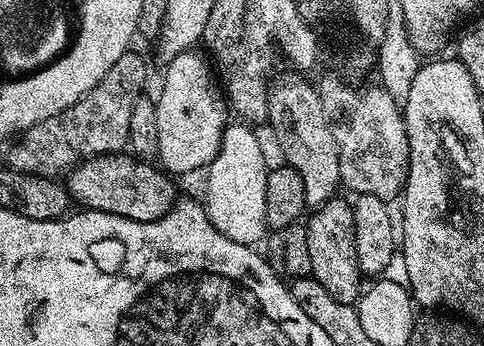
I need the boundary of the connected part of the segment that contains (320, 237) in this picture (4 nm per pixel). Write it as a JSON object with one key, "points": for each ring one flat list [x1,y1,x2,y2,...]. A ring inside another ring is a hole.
{"points":[[336,197,323,206,314,208,310,215,305,223,312,266,310,278,317,280,325,293,329,293,329,297,333,297,338,303,354,304,361,294,361,272,355,256,355,208,342,197]]}

